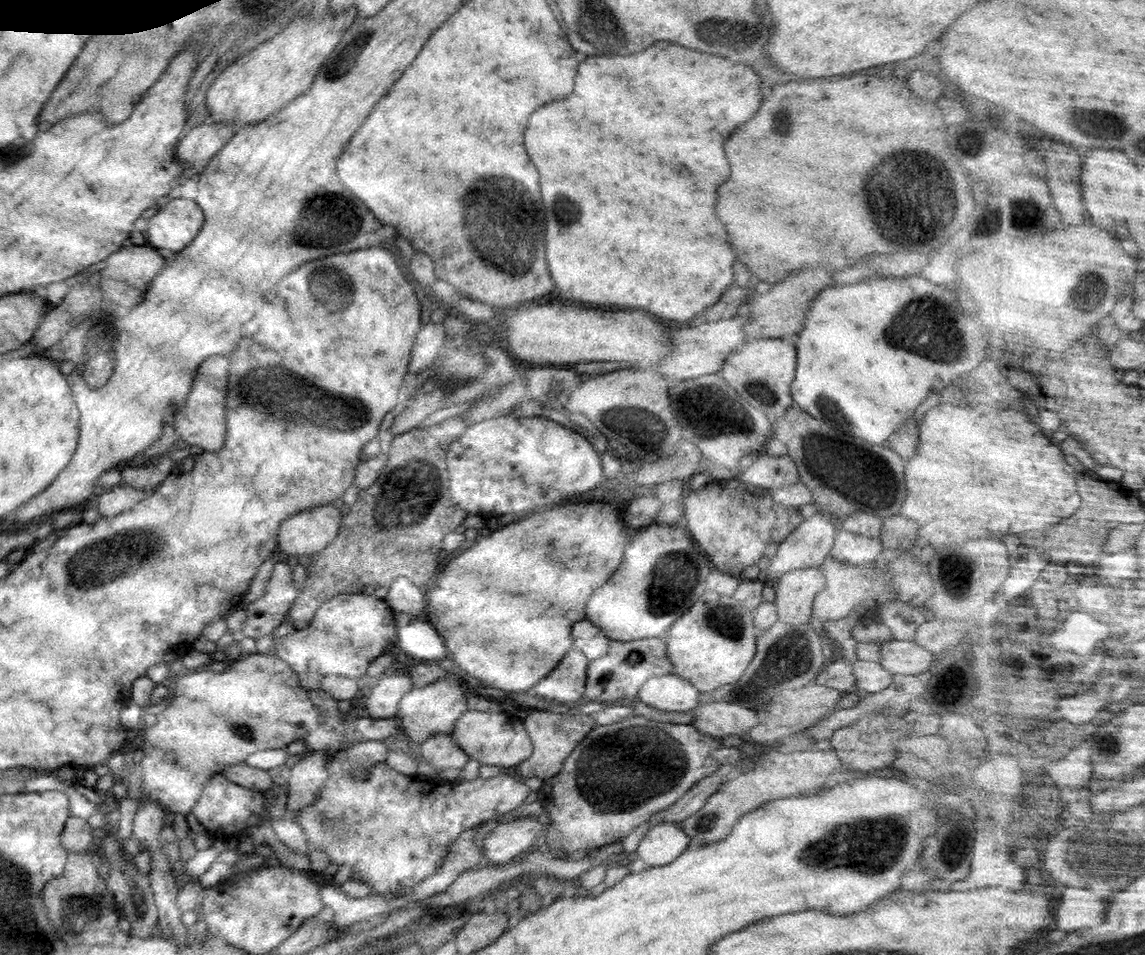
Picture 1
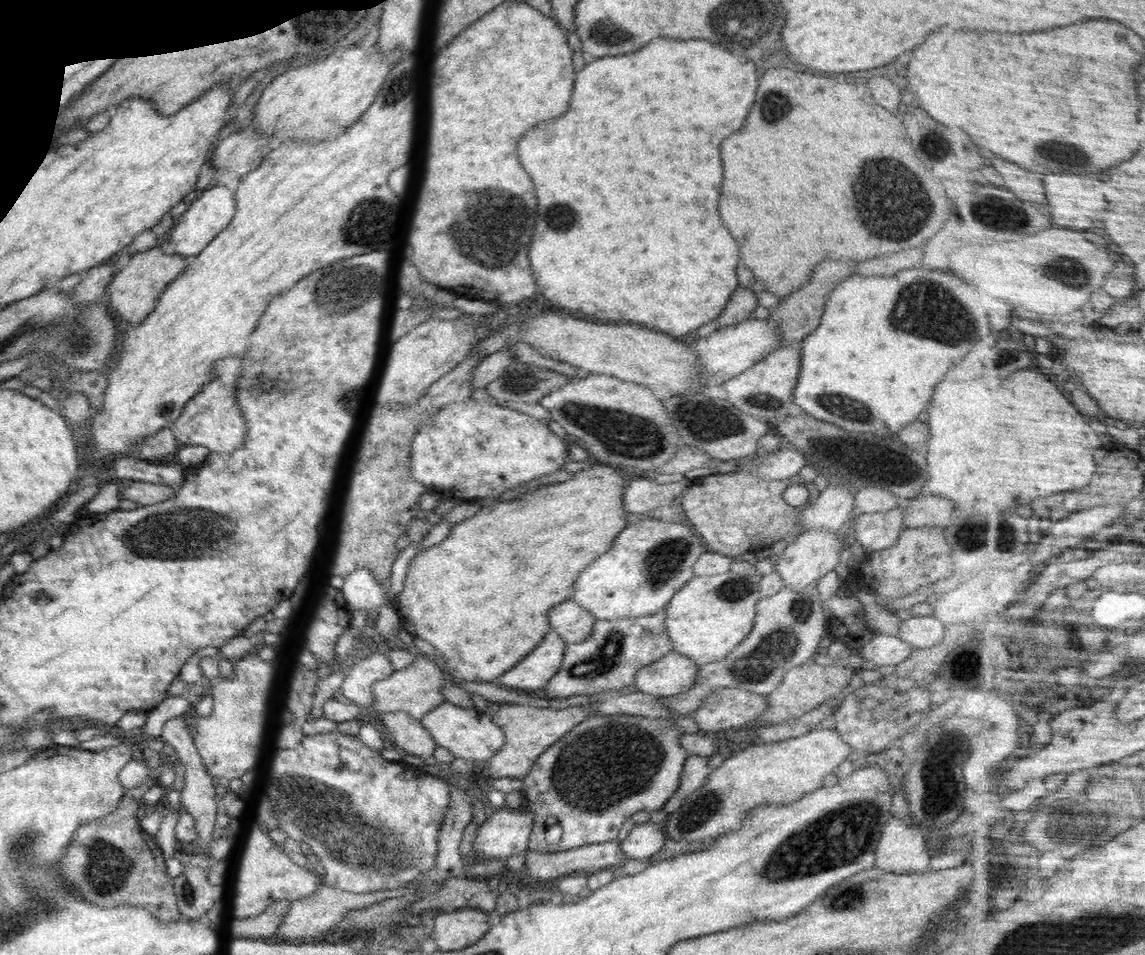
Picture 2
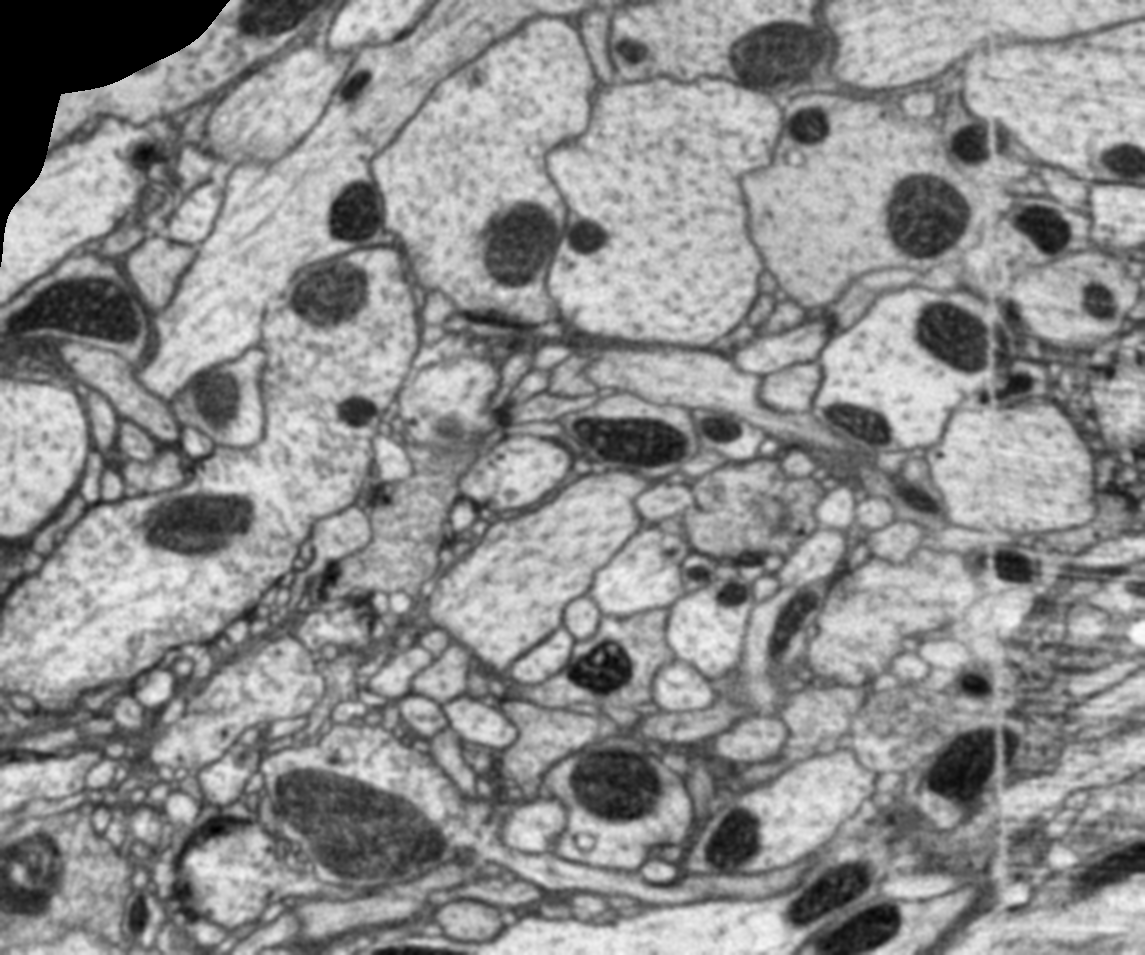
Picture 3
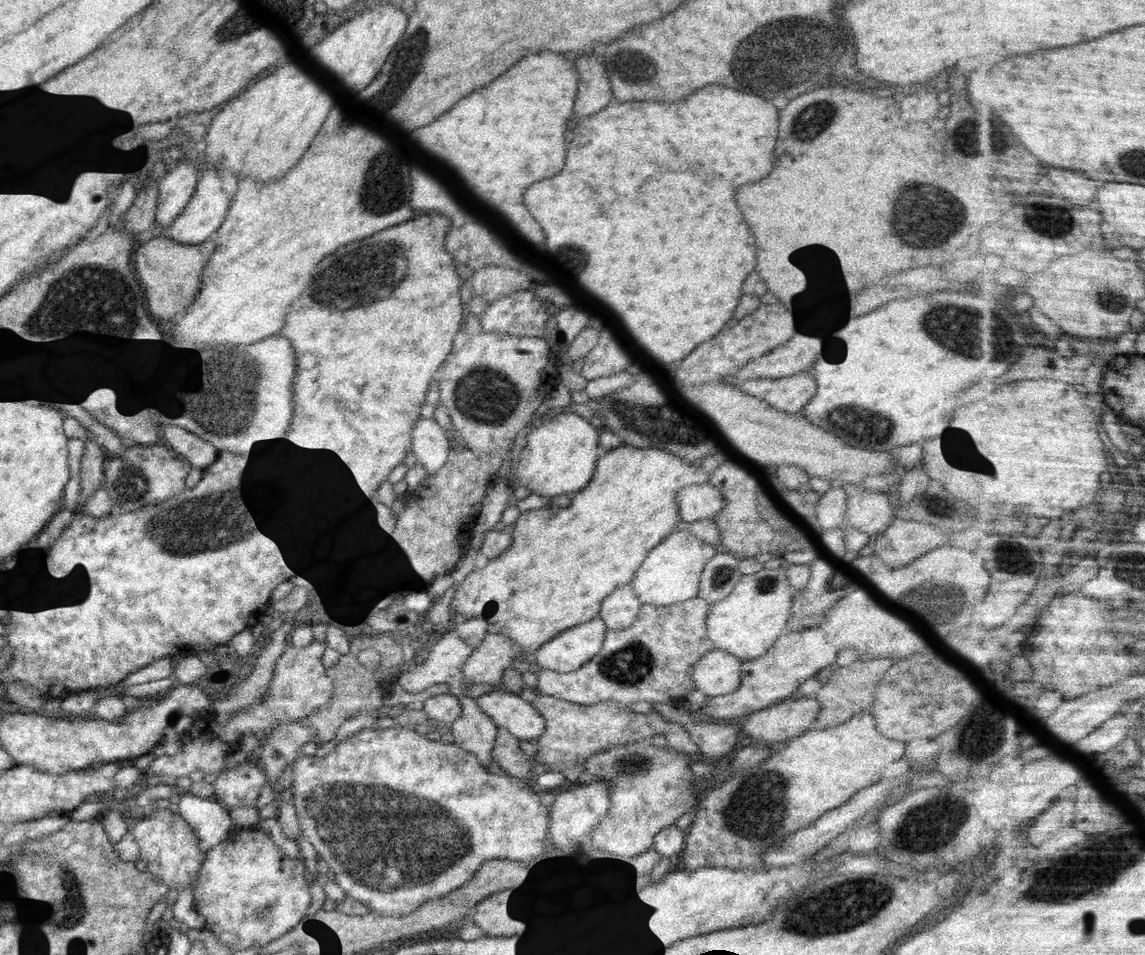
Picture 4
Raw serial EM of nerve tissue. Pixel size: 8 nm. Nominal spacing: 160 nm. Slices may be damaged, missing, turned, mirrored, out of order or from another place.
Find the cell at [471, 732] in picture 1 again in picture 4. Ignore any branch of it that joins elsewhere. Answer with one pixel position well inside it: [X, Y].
[508, 710]

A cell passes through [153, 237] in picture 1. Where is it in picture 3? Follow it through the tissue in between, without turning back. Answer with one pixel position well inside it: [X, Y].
[195, 220]

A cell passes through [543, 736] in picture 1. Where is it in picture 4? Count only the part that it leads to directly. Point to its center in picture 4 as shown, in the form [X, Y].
[574, 733]

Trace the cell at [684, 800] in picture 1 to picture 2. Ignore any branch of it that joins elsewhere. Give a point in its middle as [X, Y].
[695, 772]

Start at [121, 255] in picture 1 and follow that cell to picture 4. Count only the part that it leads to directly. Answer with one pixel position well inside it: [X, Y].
[171, 273]

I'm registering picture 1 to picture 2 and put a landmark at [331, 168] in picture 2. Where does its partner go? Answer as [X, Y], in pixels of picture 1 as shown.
[288, 169]

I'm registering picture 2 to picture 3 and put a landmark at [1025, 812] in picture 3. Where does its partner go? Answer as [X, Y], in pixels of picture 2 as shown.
[1005, 799]

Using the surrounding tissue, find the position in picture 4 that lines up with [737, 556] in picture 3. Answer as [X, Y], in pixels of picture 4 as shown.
[758, 550]

